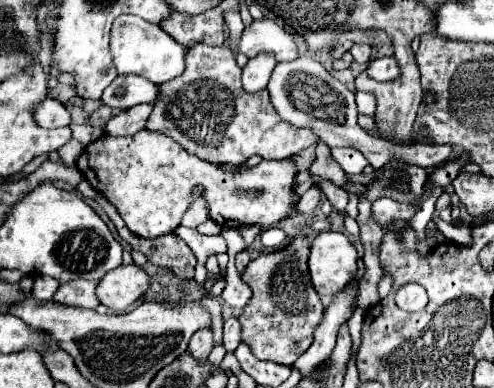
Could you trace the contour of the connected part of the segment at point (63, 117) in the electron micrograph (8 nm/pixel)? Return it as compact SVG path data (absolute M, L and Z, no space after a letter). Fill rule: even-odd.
M47 97L45 101L39 103L37 111L35 111L35 119L41 127L45 129L55 129L55 127L65 127L71 123L71 115L65 109L63 103L59 103L53 97Z

